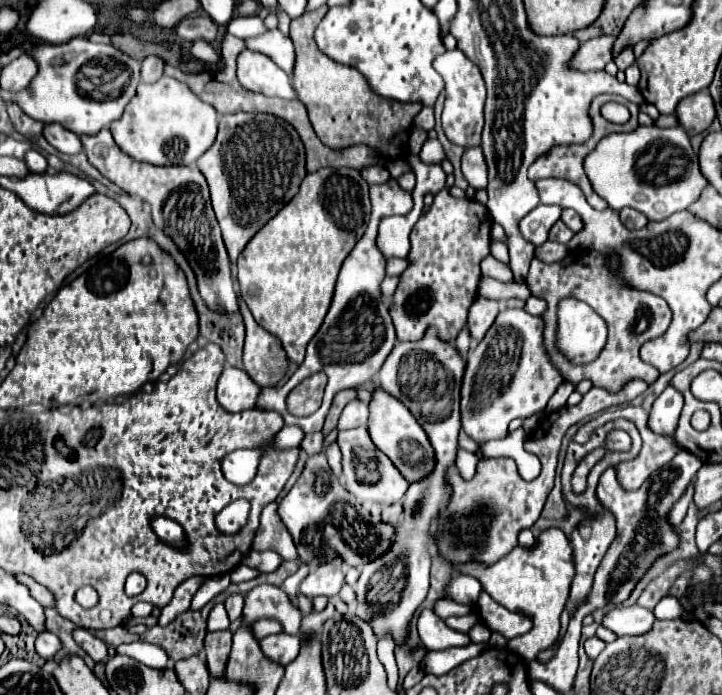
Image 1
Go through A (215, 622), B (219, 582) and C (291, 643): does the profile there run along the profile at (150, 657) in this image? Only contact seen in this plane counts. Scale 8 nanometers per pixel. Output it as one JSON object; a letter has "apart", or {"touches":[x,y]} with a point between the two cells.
{"A":"apart","B":"apart","C":"apart"}

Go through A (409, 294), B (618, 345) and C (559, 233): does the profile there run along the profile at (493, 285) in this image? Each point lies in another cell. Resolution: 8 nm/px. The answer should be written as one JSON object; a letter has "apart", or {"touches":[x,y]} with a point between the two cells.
{"A":{"touches":[477,285]},"B":{"touches":[527,288]},"C":"apart"}

